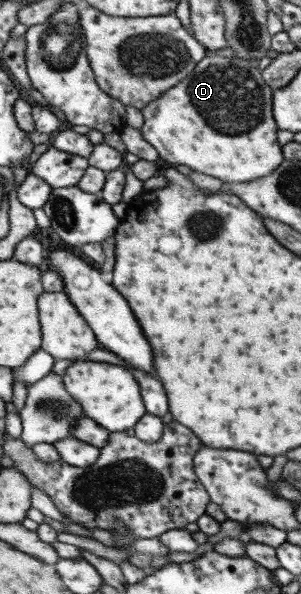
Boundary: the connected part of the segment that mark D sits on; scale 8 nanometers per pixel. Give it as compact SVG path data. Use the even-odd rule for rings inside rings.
M206 52L194 70L158 98L141 108L142 138L157 152L157 158L171 166L184 164L191 170L218 178L223 183L250 182L270 174L282 162L281 146L276 141L276 125L271 111L273 90L250 60L220 57Z

